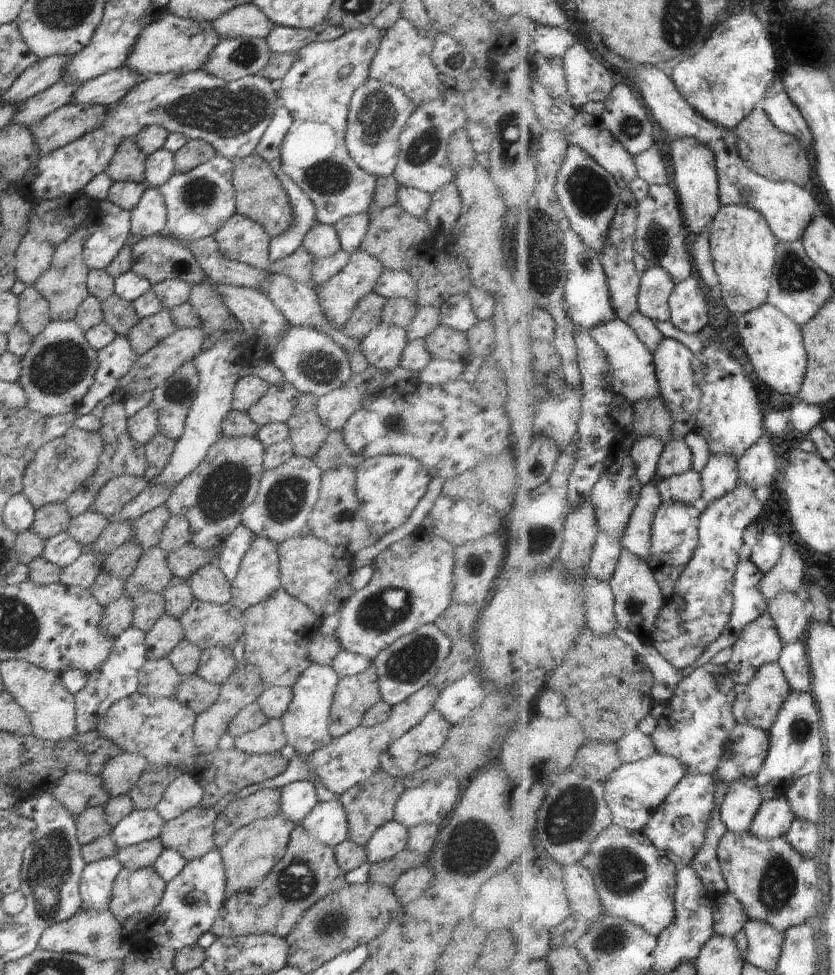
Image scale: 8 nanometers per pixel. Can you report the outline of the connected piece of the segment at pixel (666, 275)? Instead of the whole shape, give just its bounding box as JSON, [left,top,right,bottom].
[639,265,677,323]

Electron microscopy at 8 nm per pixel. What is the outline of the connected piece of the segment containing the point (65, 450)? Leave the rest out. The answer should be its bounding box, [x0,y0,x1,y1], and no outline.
[22,427,103,509]

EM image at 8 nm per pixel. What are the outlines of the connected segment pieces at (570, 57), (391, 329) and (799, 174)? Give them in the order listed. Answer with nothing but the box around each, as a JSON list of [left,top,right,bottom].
[[564,42,615,110],[360,322,408,371],[737,109,812,186]]

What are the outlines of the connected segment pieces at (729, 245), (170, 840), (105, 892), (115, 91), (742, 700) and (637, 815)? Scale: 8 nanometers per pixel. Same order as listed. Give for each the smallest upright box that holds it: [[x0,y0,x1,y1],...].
[[710,204,780,316],[161,805,218,861],[79,856,122,910],[74,65,146,107],[734,662,793,732],[605,752,687,831]]

